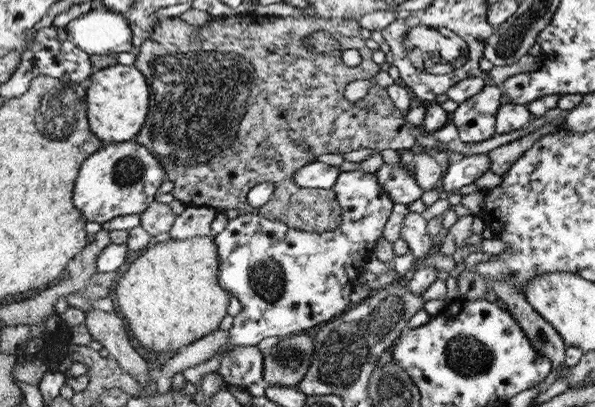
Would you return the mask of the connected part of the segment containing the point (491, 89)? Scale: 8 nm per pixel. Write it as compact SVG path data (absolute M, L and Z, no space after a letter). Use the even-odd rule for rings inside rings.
M488 83L480 93L469 97L450 113L452 124L460 134L459 141L478 143L498 135L495 125L502 94L502 89Z

